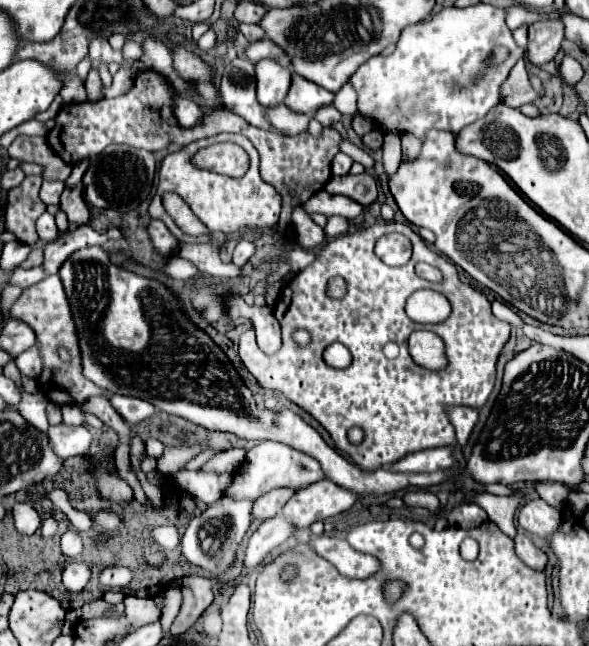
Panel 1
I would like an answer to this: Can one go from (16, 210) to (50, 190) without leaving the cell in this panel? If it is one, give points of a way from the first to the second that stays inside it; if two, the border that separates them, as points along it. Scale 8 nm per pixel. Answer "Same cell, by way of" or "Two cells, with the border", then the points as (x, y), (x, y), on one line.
Two cells, with the border (42, 178), (40, 198), (43, 200), (43, 203), (45, 203), (46, 206)

